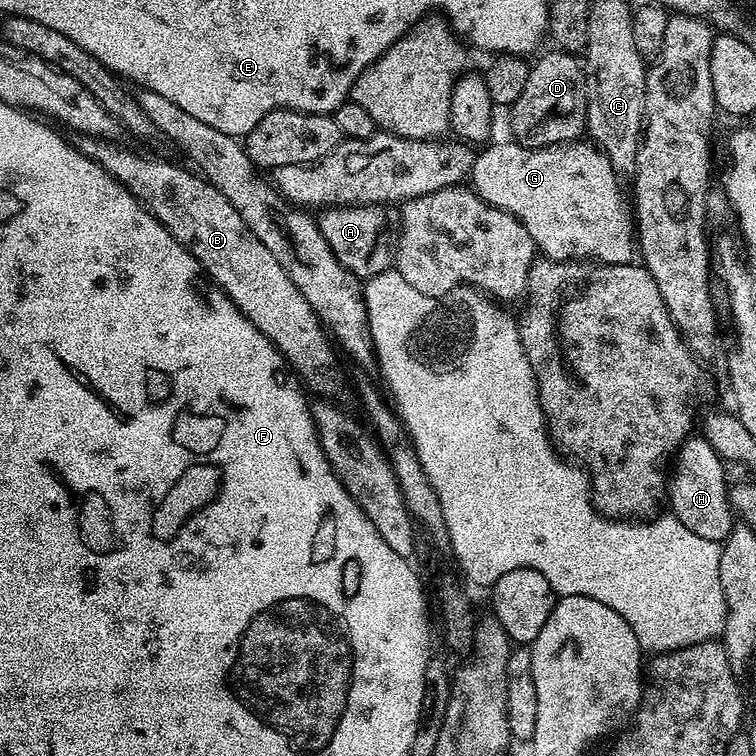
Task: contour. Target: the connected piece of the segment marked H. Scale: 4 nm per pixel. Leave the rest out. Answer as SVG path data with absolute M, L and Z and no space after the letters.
M700 434L689 435L674 457L674 467L670 472L670 501L672 500L670 512L684 523L686 530L694 530L698 538L723 542L732 533L734 513L730 503L730 484L729 481L724 481L724 468L725 461L717 456L710 442L706 442Z

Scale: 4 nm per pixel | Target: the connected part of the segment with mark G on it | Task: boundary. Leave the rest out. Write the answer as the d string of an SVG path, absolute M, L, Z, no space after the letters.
M515 142L489 143L472 163L470 187L493 208L517 216L547 259L565 259L565 236L580 247L581 257L598 257L602 264L629 263L630 256L624 252L634 248L633 213L624 209L618 173L608 156L595 143L584 143L534 149Z

